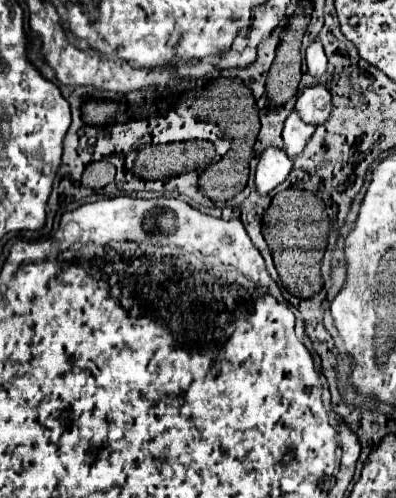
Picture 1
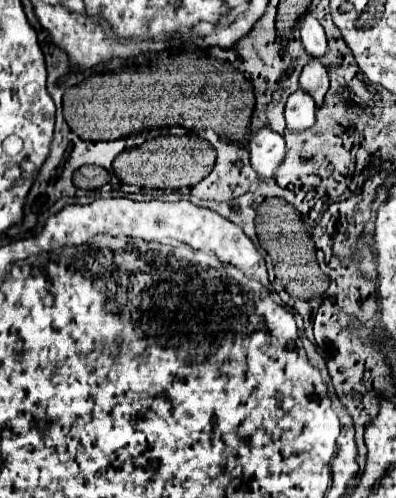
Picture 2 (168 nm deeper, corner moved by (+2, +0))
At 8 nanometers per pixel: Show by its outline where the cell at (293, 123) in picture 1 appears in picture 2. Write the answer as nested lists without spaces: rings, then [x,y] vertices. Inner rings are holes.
[[[297,90],[285,104],[285,120],[289,130],[305,130],[315,124],[315,100],[305,92]]]

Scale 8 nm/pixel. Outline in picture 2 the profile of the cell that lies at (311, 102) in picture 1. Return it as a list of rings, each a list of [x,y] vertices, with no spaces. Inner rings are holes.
[[[311,60],[303,68],[299,82],[301,82],[301,88],[305,88],[313,96],[313,100],[317,104],[323,104],[323,98],[325,98],[325,94],[329,90],[329,76],[327,76],[327,70],[325,70],[325,66],[321,62]]]

